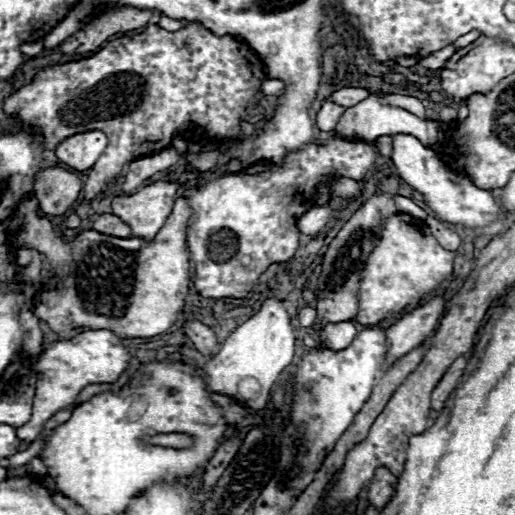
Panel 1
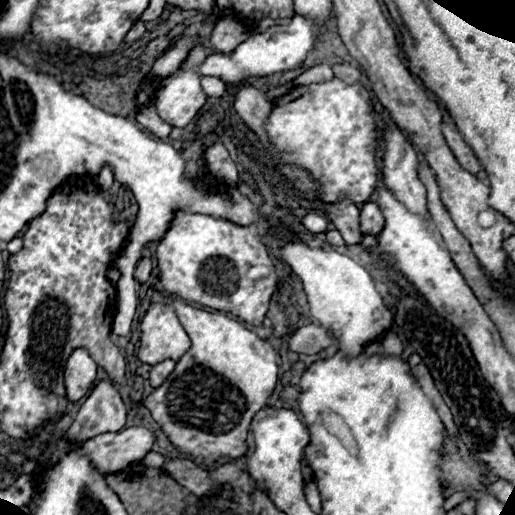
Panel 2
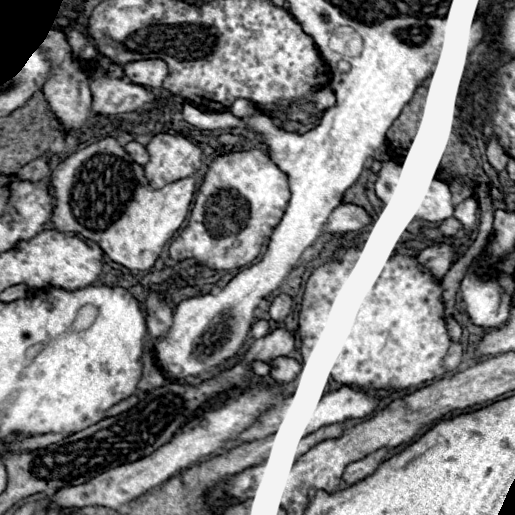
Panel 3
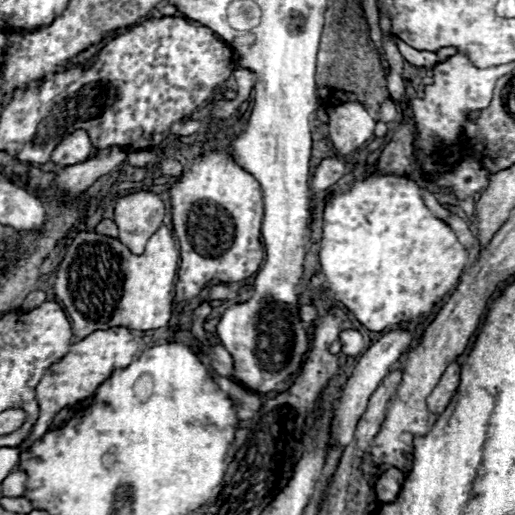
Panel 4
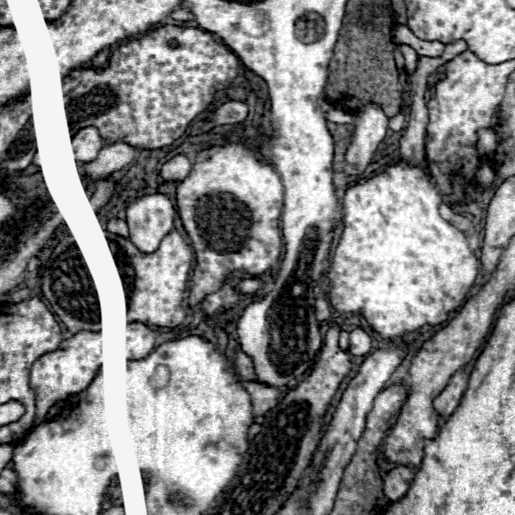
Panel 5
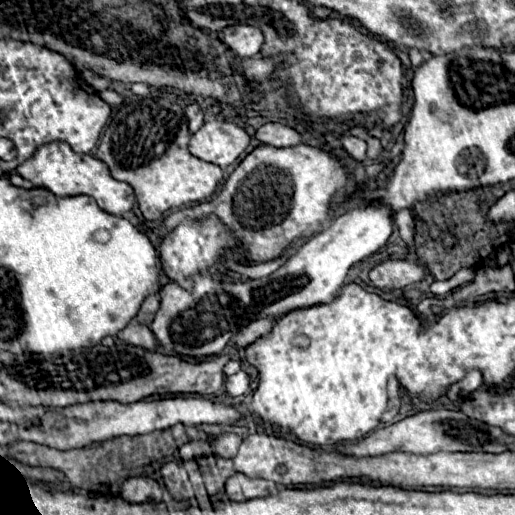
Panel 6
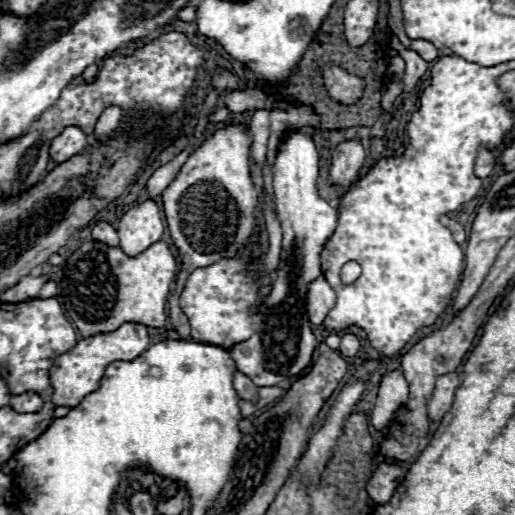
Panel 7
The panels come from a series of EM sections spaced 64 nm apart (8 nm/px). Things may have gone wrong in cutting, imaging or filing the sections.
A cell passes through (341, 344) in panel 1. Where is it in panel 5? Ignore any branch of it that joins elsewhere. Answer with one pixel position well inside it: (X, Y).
(361, 343)

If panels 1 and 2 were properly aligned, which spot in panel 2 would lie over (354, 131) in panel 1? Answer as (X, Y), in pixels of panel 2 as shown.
(183, 108)

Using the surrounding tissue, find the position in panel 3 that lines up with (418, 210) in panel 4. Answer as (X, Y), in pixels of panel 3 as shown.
(435, 306)

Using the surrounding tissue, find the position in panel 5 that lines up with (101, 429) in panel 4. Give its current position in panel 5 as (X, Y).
(95, 426)

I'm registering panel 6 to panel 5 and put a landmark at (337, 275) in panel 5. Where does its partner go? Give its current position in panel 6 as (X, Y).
(280, 326)

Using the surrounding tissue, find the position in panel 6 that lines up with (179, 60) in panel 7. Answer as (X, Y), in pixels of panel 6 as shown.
(377, 82)

